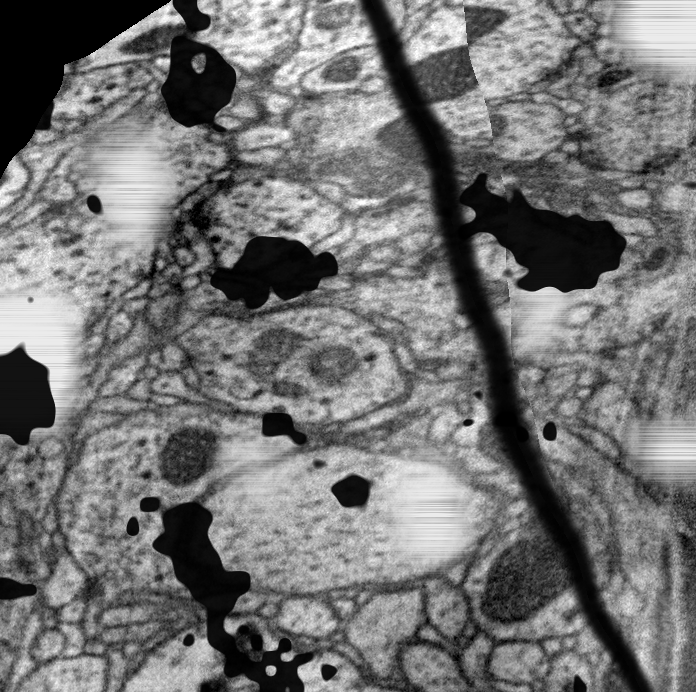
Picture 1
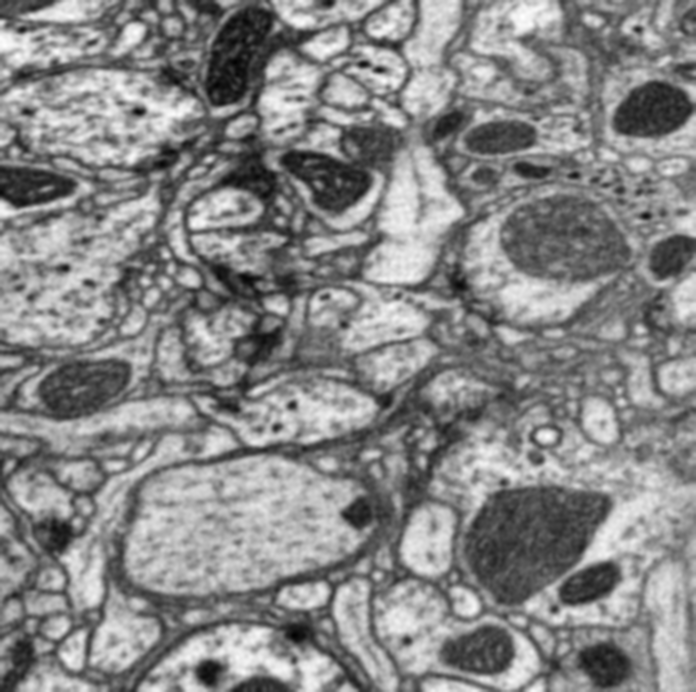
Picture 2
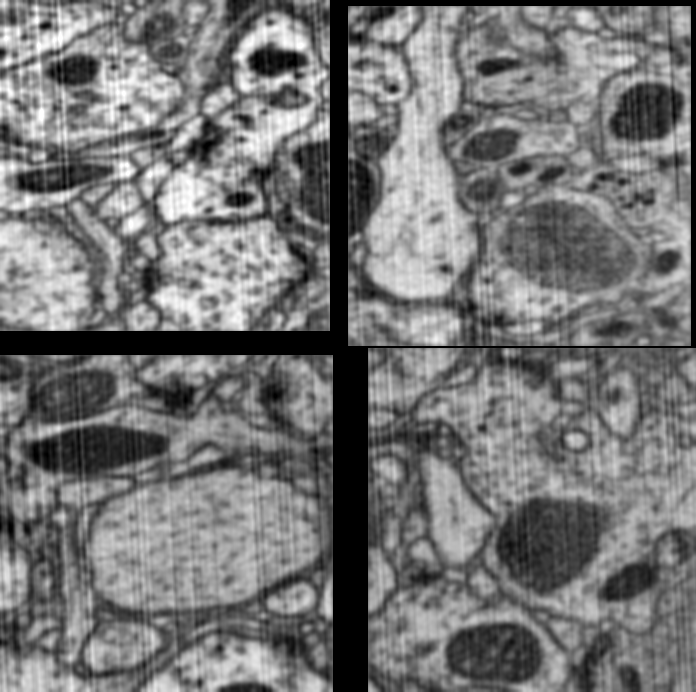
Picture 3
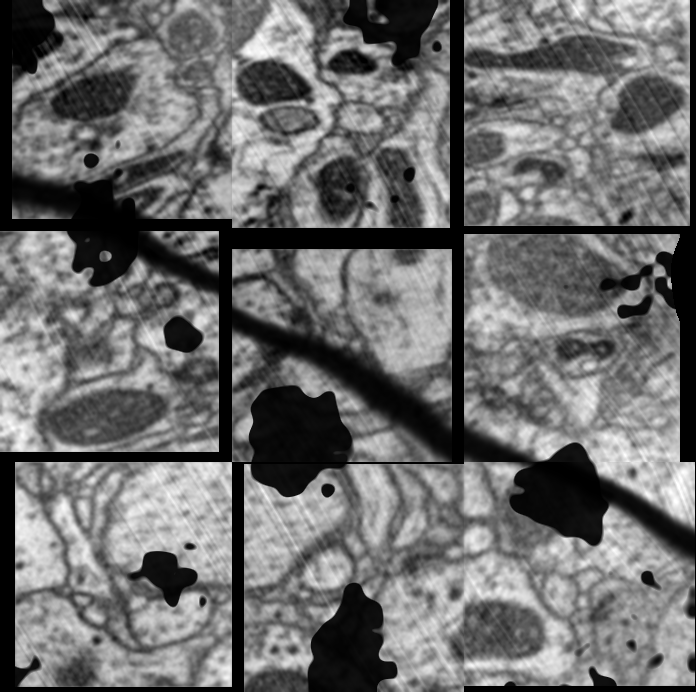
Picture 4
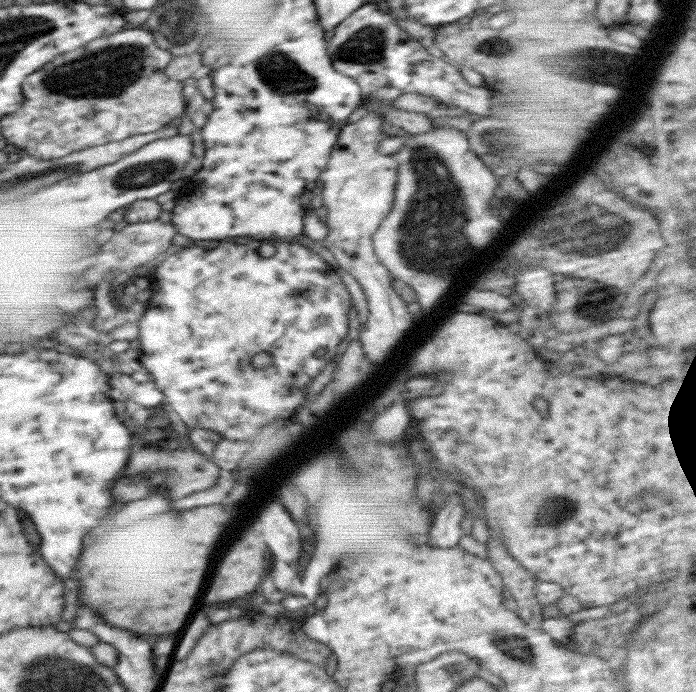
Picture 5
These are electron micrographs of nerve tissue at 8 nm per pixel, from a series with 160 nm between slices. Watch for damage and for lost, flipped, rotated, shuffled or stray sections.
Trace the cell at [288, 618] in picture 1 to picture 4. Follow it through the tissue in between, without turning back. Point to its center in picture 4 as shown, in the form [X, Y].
[331, 568]

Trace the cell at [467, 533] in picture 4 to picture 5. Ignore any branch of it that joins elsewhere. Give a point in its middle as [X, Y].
[446, 531]

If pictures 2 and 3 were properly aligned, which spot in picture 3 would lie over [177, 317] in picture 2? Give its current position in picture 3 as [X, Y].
[159, 302]

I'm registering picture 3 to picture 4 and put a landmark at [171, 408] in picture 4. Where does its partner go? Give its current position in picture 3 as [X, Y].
[160, 447]

